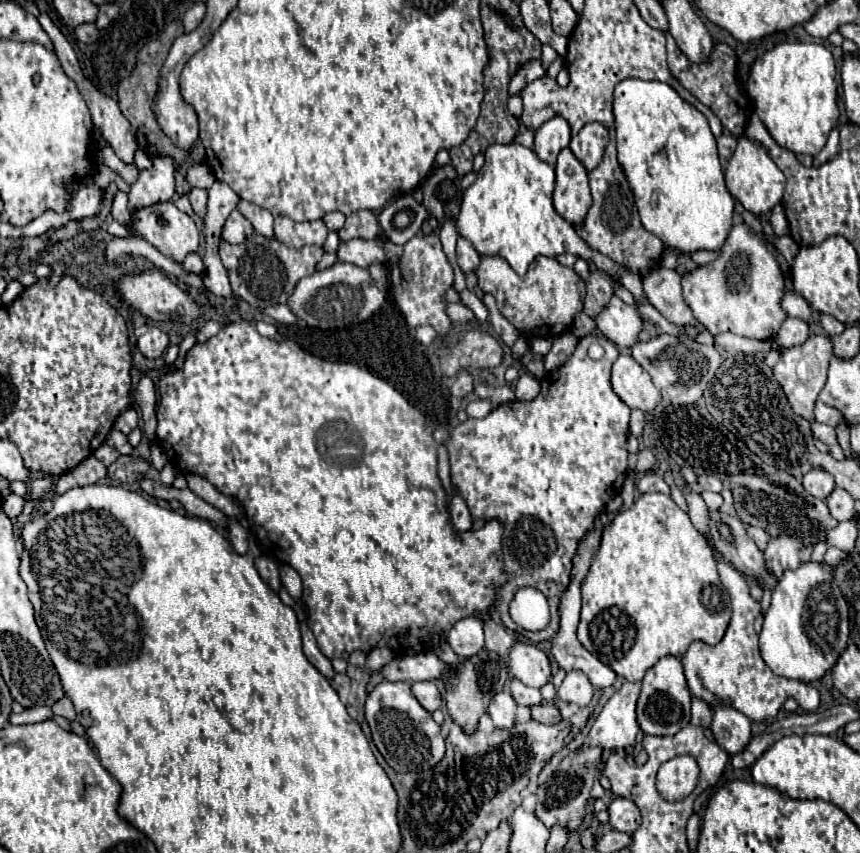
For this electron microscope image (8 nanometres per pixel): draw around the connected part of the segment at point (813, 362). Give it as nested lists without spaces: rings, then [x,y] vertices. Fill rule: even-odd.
[[[811,336],[805,344],[793,346],[787,350],[781,350],[779,362],[773,366],[773,374],[777,382],[783,386],[787,400],[795,414],[813,420],[813,406],[817,400],[817,394],[821,392],[825,380],[827,380],[827,366],[833,358],[833,346],[827,336]]]

